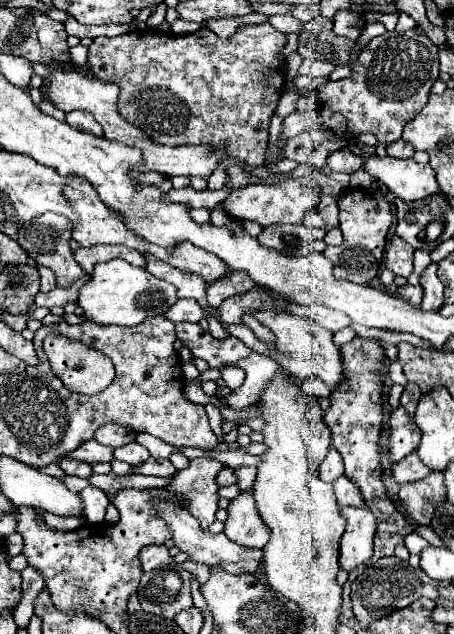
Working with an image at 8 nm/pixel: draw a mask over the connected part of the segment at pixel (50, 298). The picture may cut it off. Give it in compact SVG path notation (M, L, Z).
M82 277L74 287L70 289L52 289L48 293L38 293L34 299L36 307L64 307L66 303L74 303L74 297L78 295L78 287L82 287L86 283L88 277Z

